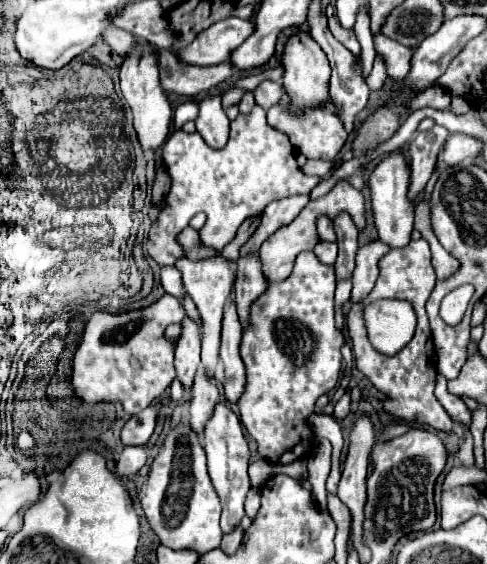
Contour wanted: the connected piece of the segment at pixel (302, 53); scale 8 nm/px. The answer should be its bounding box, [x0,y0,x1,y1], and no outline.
[281,30,329,110]

